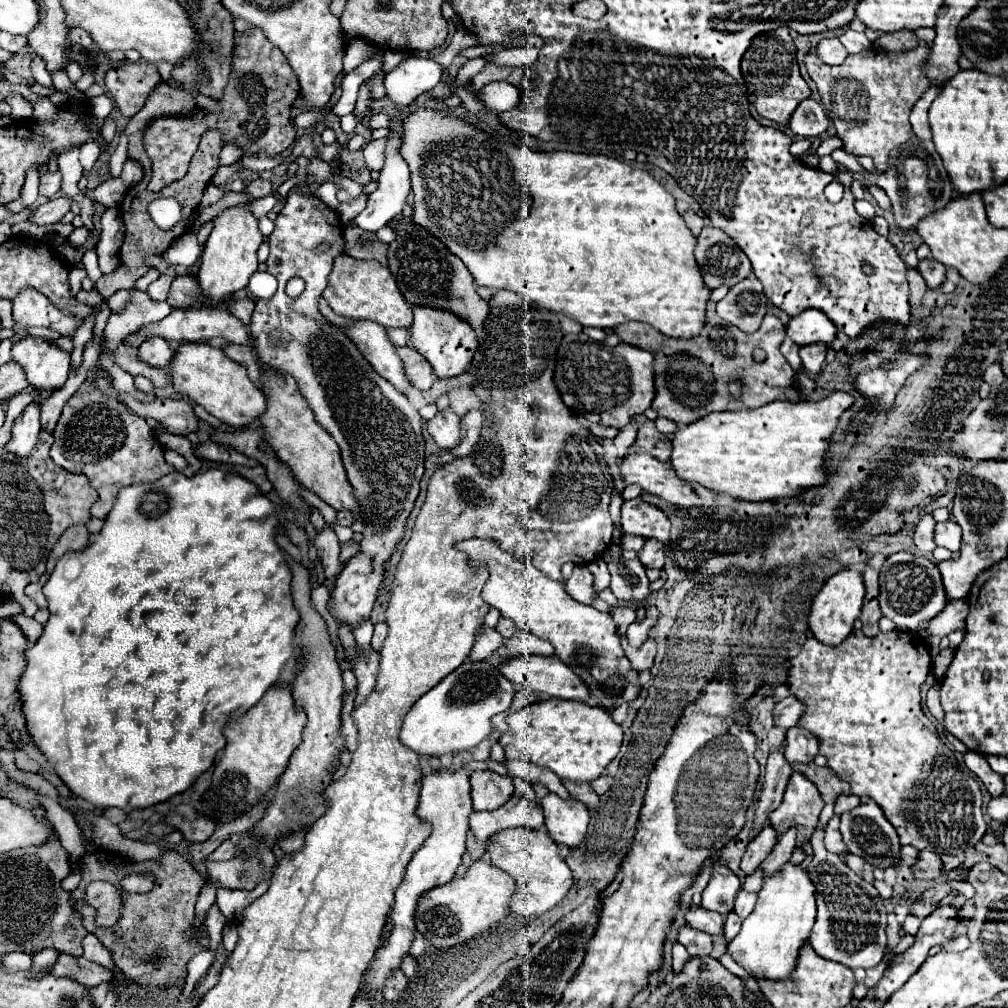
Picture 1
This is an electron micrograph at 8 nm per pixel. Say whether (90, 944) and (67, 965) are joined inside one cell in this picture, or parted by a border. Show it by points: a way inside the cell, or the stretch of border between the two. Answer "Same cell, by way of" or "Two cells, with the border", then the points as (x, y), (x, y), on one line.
Two cells, with the border (83, 956), (86, 960), (91, 960), (96, 962), (96, 964), (109, 968), (115, 974), (115, 977)

